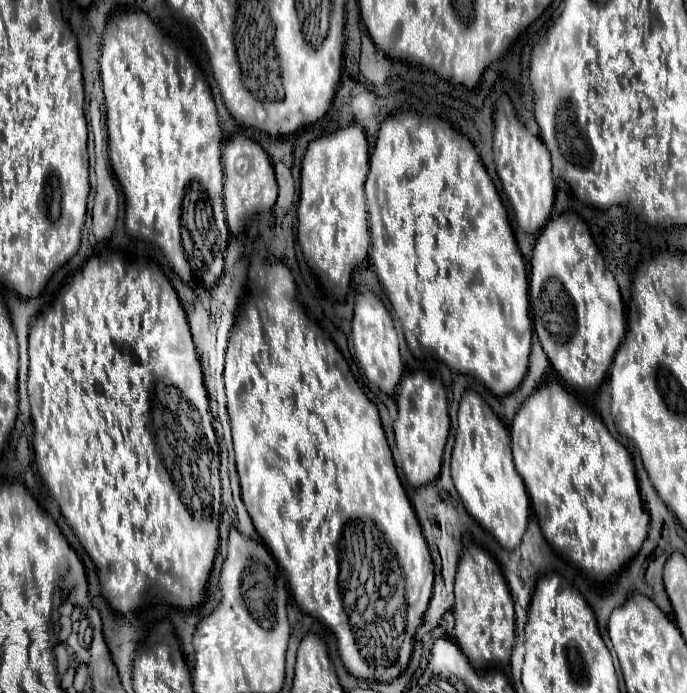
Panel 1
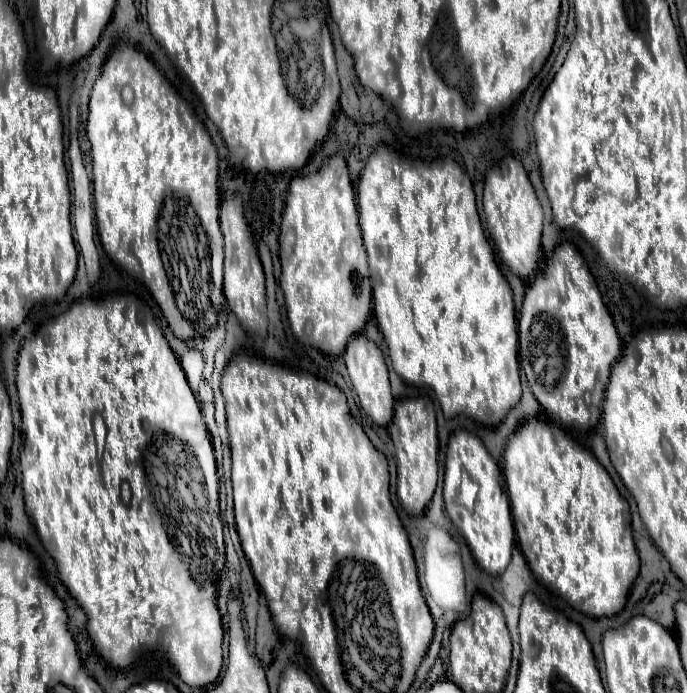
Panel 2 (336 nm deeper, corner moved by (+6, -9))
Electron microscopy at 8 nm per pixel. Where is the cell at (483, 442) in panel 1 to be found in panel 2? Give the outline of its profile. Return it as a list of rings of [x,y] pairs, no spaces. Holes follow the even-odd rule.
[[[465,429],[455,431],[449,437],[445,458],[445,507],[447,513],[453,521],[453,525],[459,529],[459,533],[465,537],[473,557],[477,563],[491,575],[501,575],[509,561],[511,561],[511,551],[513,551],[513,541],[515,541],[515,529],[511,521],[511,507],[509,507],[509,497],[505,489],[505,479],[481,439]],[[461,469],[465,469],[473,481],[479,483],[479,497],[475,503],[475,511],[471,513],[471,519],[465,521],[465,513],[461,507],[453,503],[455,491],[461,483]]]

